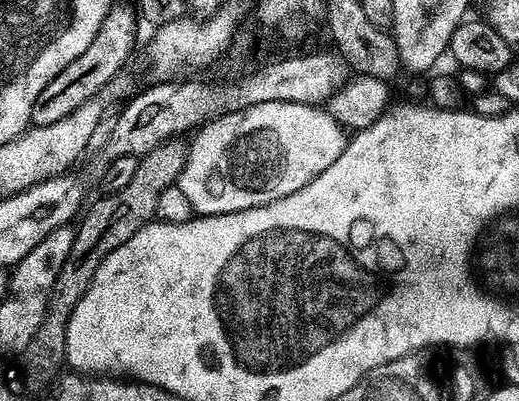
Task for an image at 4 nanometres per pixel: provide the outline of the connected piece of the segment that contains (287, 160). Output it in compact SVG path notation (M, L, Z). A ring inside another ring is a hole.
M270 102L257 104L232 114L222 114L194 131L195 139L190 139L185 168L179 173L177 185L185 194L194 213L228 214L241 212L245 208L264 206L267 202L281 200L297 188L305 188L337 156L341 156L345 145L345 131L326 108L306 106L300 102Z

